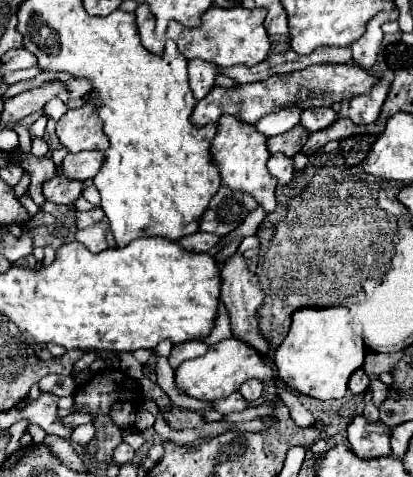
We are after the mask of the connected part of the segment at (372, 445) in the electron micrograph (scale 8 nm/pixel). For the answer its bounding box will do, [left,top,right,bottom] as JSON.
[347,415,391,459]

